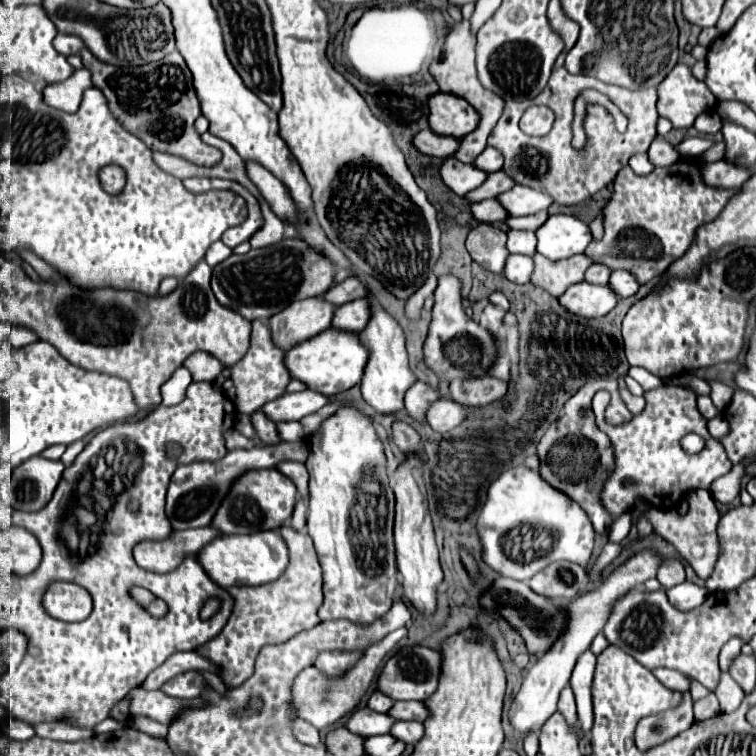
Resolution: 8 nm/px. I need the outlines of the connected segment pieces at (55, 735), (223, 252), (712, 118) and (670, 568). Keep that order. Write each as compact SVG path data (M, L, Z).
M39 723L35 725L35 733L37 737L45 737L45 739L55 739L55 741L79 741L79 739L89 739L93 737L93 729L81 729L81 727L73 727L67 723Z
M215 241L211 247L209 247L209 257L207 257L207 265L209 267L215 267L217 263L225 261L229 255L233 253L231 247L227 247L223 241Z
M713 111L703 113L703 115L699 115L697 121L695 121L695 129L701 131L701 133L711 133L711 135L713 135L713 133L717 133L717 131L721 129L721 119L719 119L719 115L713 113Z
M665 559L657 571L657 581L663 589L671 589L673 585L679 585L685 581L685 569L681 561L677 559Z

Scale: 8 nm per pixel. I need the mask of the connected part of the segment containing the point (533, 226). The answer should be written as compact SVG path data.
M539 211L535 215L527 215L527 217L509 217L507 223L511 229L529 229L529 231L537 231L541 227L541 223L545 223L545 219L549 219L549 211Z

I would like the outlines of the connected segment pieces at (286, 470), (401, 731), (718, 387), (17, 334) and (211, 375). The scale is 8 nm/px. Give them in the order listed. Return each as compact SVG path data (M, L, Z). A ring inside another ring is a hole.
M283 461L277 465L277 469L283 471L283 475L287 475L289 479L295 481L297 489L299 489L299 494L302 497L306 497L309 494L308 482L309 482L309 473L305 469L303 463L295 463L295 461Z
M397 721L393 723L393 731L389 731L397 741L407 745L415 745L423 737L423 723L417 721Z
M709 381L709 385L711 385L711 393L709 393L709 397L713 399L715 407L717 407L719 411L723 411L723 409L729 405L731 397L733 397L733 389L731 389L729 385L721 383L721 381Z
M13 327L11 335L9 335L9 341L13 343L13 347L23 347L27 343L37 341L37 335L33 335L33 331L29 331L25 327Z
M193 353L183 365L191 371L195 381L215 381L223 371L223 363L209 353Z

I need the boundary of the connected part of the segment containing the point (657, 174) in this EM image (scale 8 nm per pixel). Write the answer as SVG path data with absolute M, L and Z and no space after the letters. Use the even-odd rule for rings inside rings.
M679 161L671 169L667 167L657 167L649 175L641 177L635 175L633 169L627 165L623 167L617 177L615 177L615 193L611 201L603 207L603 237L599 241L591 241L585 253L595 261L603 263L609 269L625 269L635 275L639 285L649 283L653 277L661 275L675 259L679 259L689 245L693 243L695 229L701 227L703 223L713 221L723 207L729 201L729 195L735 193L737 189L723 191L723 189L713 189L701 181L701 169L697 165Z

